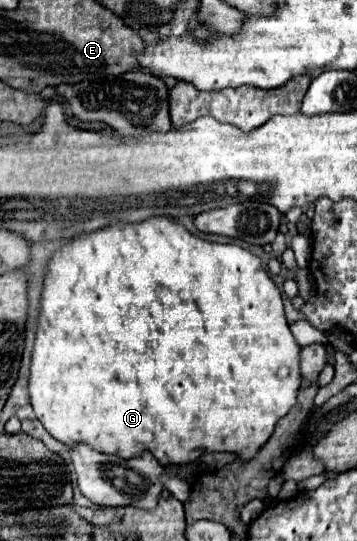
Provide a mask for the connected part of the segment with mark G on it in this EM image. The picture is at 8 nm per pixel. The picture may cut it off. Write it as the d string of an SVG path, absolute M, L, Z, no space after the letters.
M150 216L142 222L112 222L104 228L98 228L94 232L82 232L72 236L64 246L60 246L48 260L46 264L46 274L44 274L44 286L42 286L42 294L40 294L40 316L38 316L38 330L36 330L36 340L34 340L34 350L32 350L32 362L30 362L30 378L28 378L28 394L30 394L30 404L34 408L36 418L44 424L44 428L60 442L64 442L66 446L70 444L86 444L94 450L106 452L106 454L118 454L124 458L130 456L138 456L138 452L142 450L150 450L156 460L162 466L178 466L178 464L188 464L190 460L196 460L204 450L206 452L236 452L236 454L244 454L244 460L250 460L258 448L262 444L266 444L266 440L270 438L270 434L274 432L276 422L286 416L286 412L296 404L296 392L300 388L300 346L296 344L296 340L292 338L292 332L288 328L286 316L284 316L284 308L282 308L282 294L276 288L276 284L270 280L266 268L262 266L262 260L252 254L250 250L244 250L238 244L214 244L214 242L206 242L194 234L190 234L180 222L168 218L168 216Z

